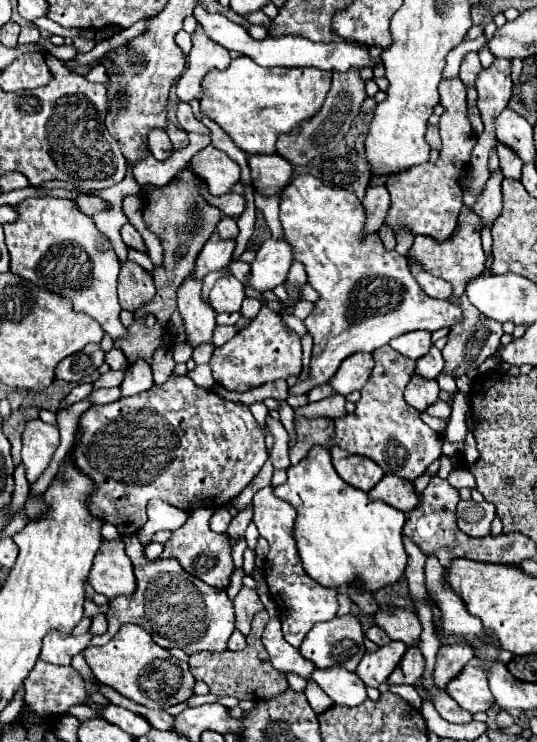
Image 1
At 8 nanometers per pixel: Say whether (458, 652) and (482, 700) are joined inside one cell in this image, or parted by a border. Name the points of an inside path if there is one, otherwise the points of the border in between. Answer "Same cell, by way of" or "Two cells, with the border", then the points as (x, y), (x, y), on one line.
Two cells, with the border (444, 689), (447, 683), (458, 676), (463, 667), (475, 656)

